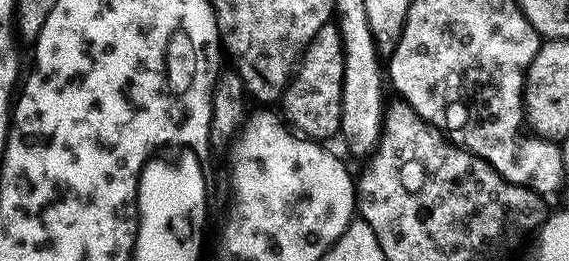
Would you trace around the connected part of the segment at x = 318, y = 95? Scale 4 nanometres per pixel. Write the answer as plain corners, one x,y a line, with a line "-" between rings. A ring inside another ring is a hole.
331,22
317,32
306,47
306,51
302,53
301,61
281,97
282,104
286,107
285,119
303,137
315,142
326,142
329,136
339,135
342,126
343,78
342,39
338,33
337,23

